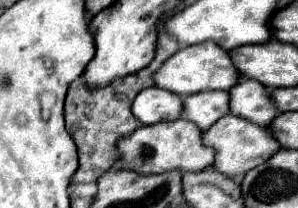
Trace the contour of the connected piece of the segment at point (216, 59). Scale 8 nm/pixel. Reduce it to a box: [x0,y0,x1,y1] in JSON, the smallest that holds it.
[154,43,240,95]

